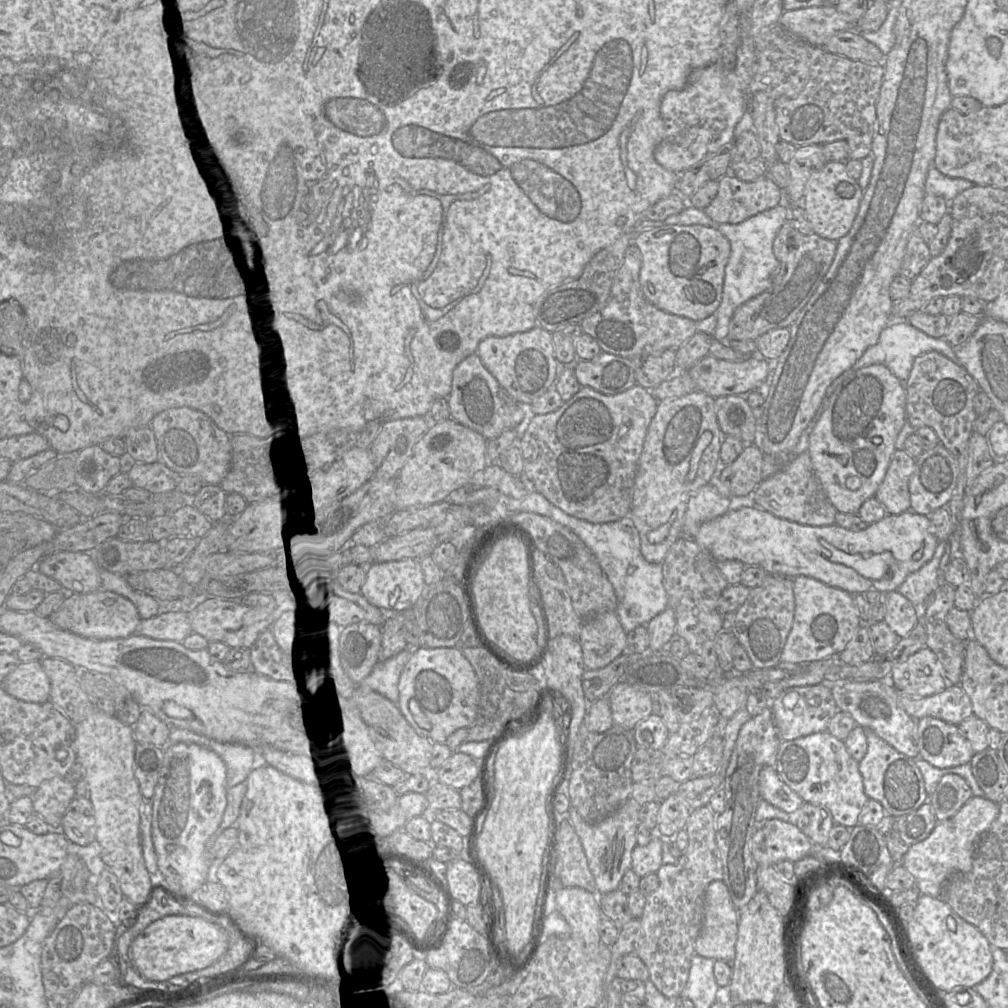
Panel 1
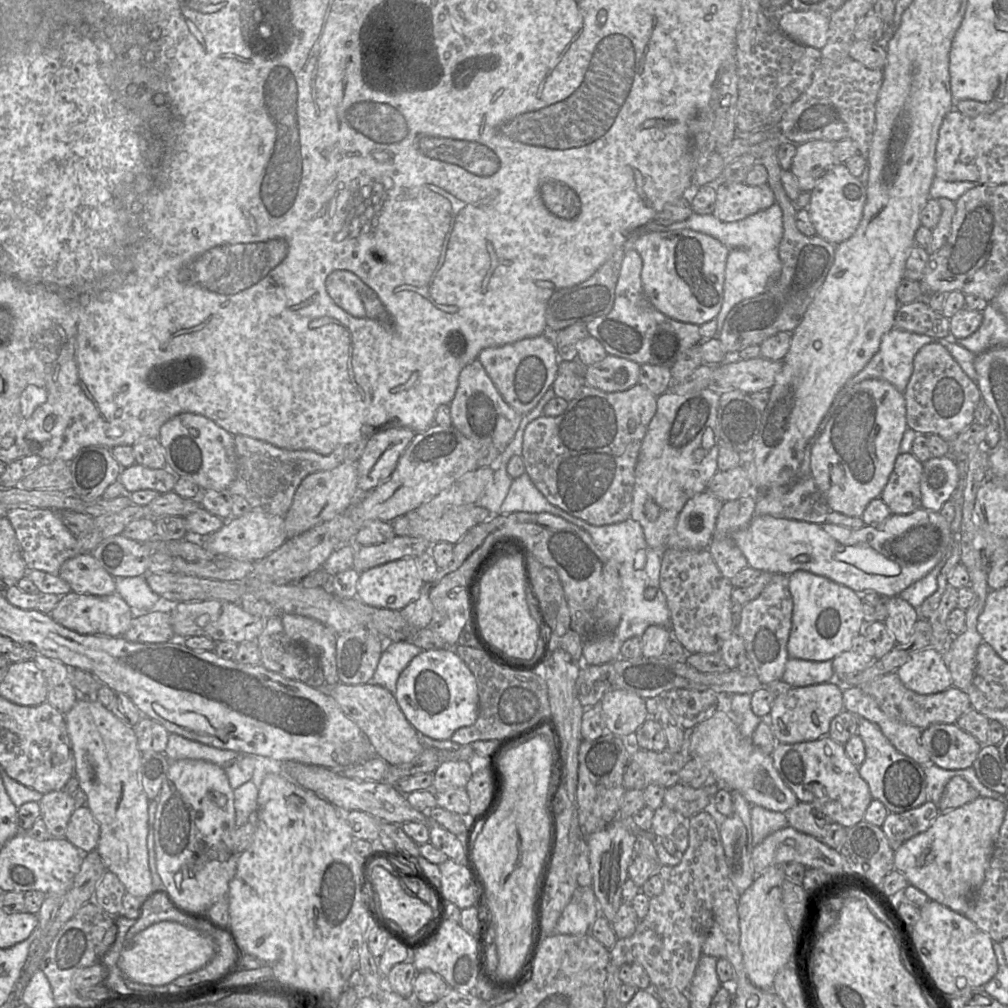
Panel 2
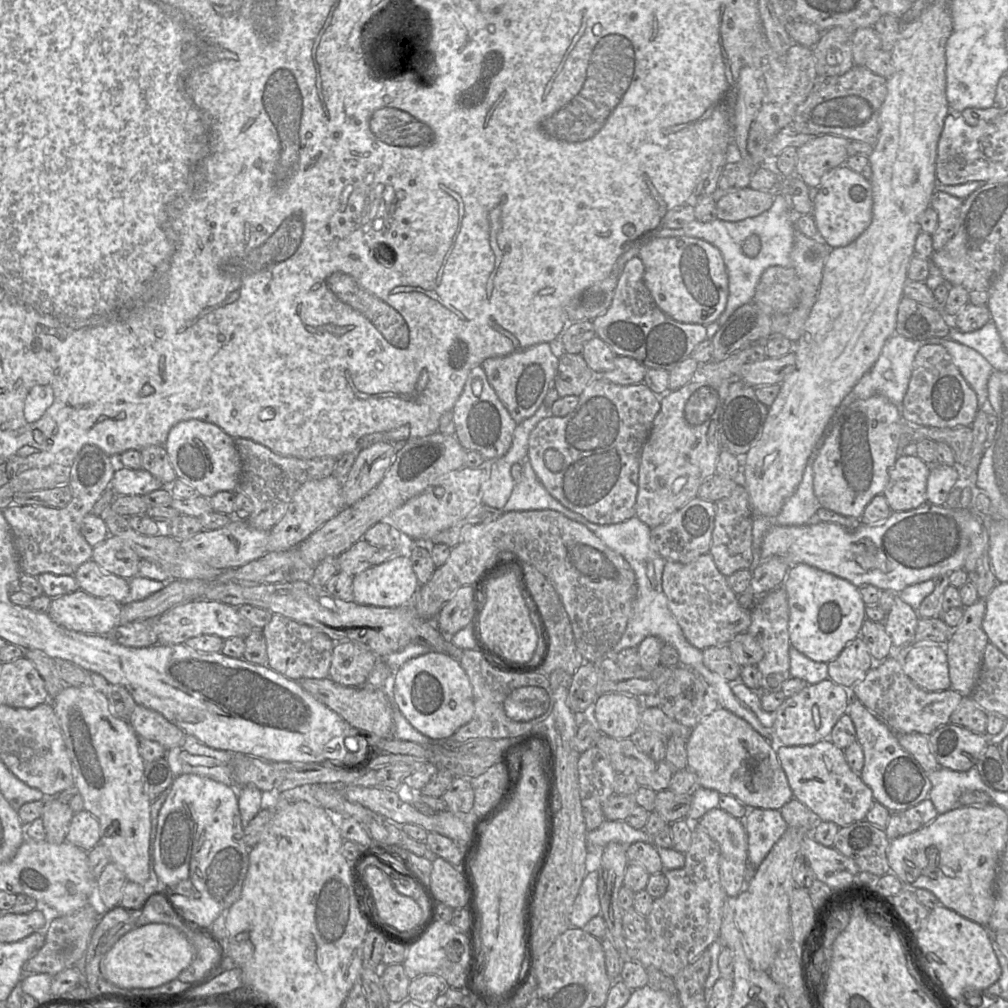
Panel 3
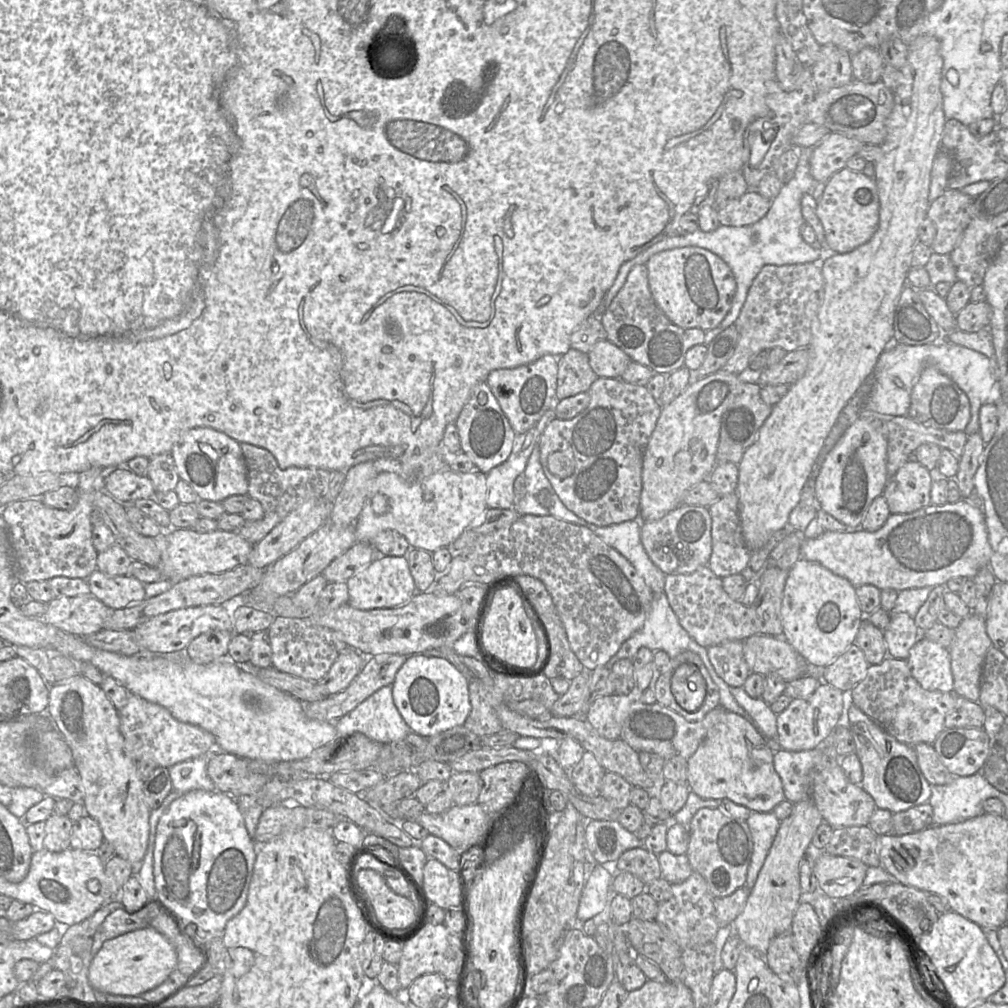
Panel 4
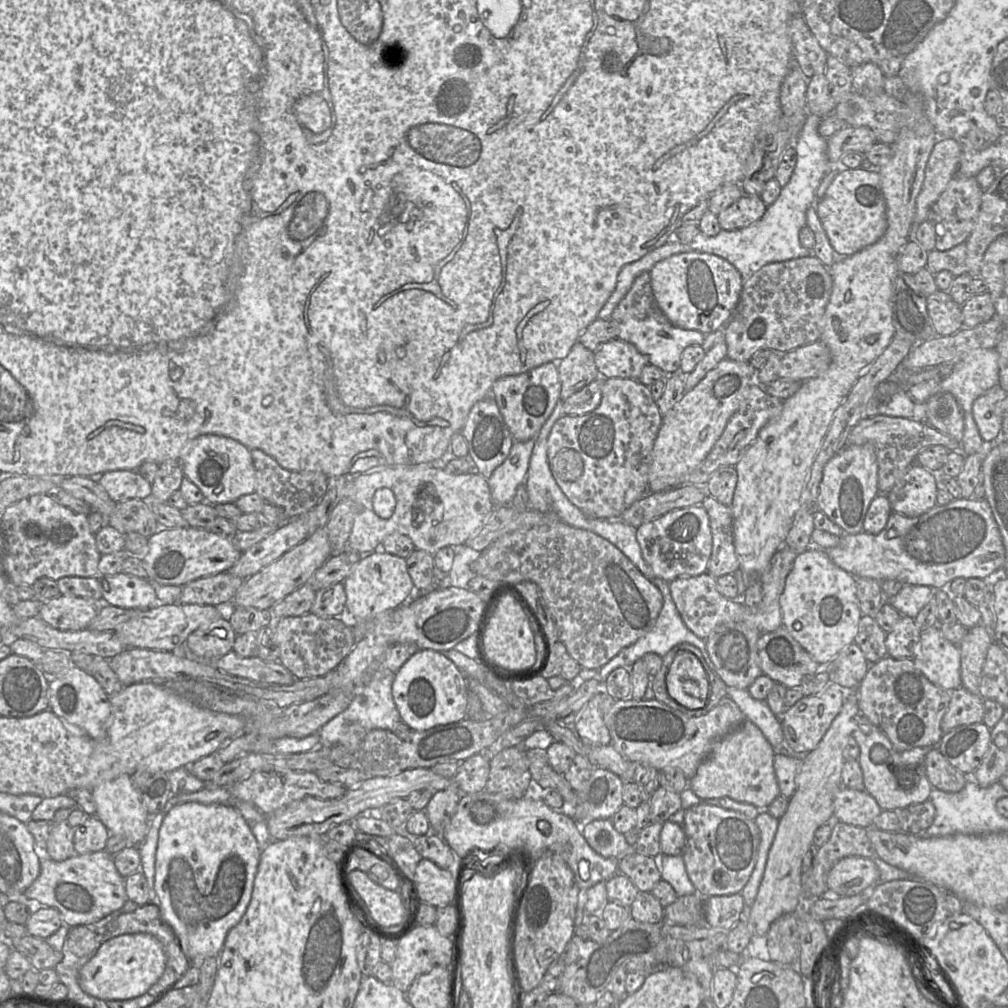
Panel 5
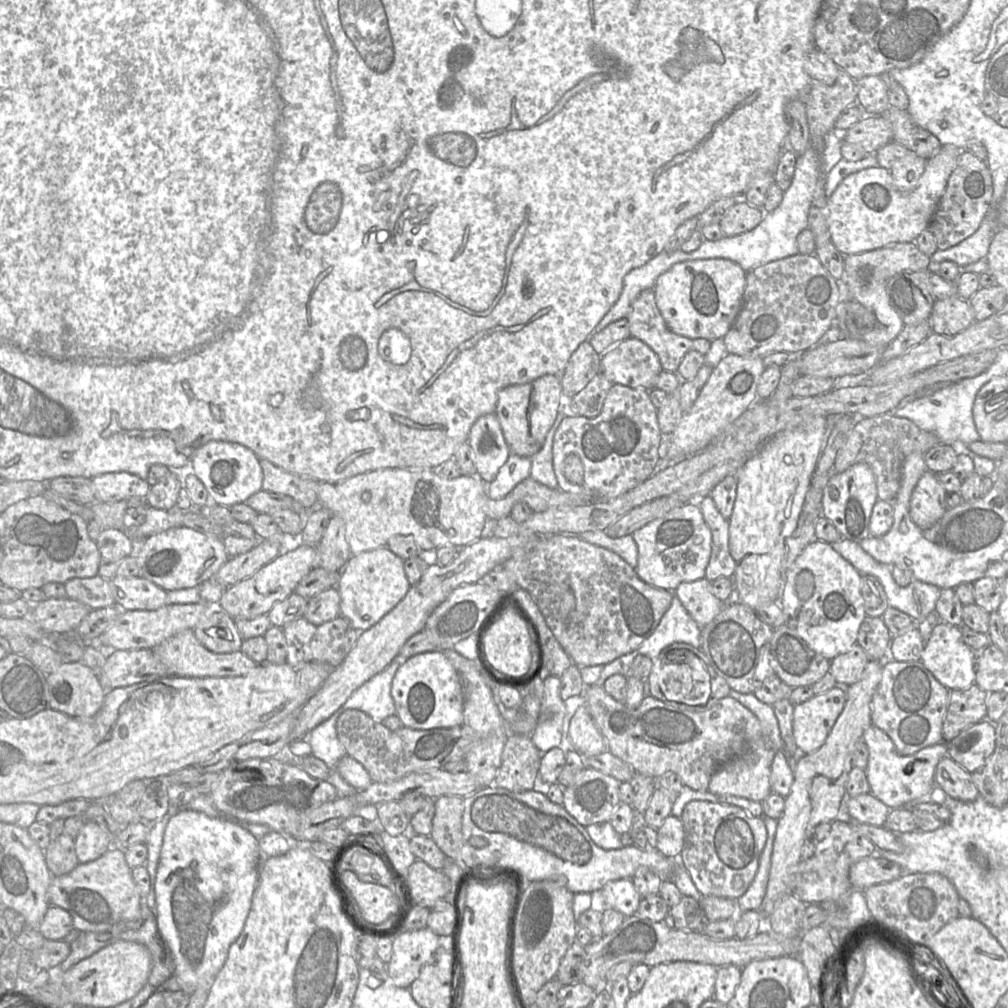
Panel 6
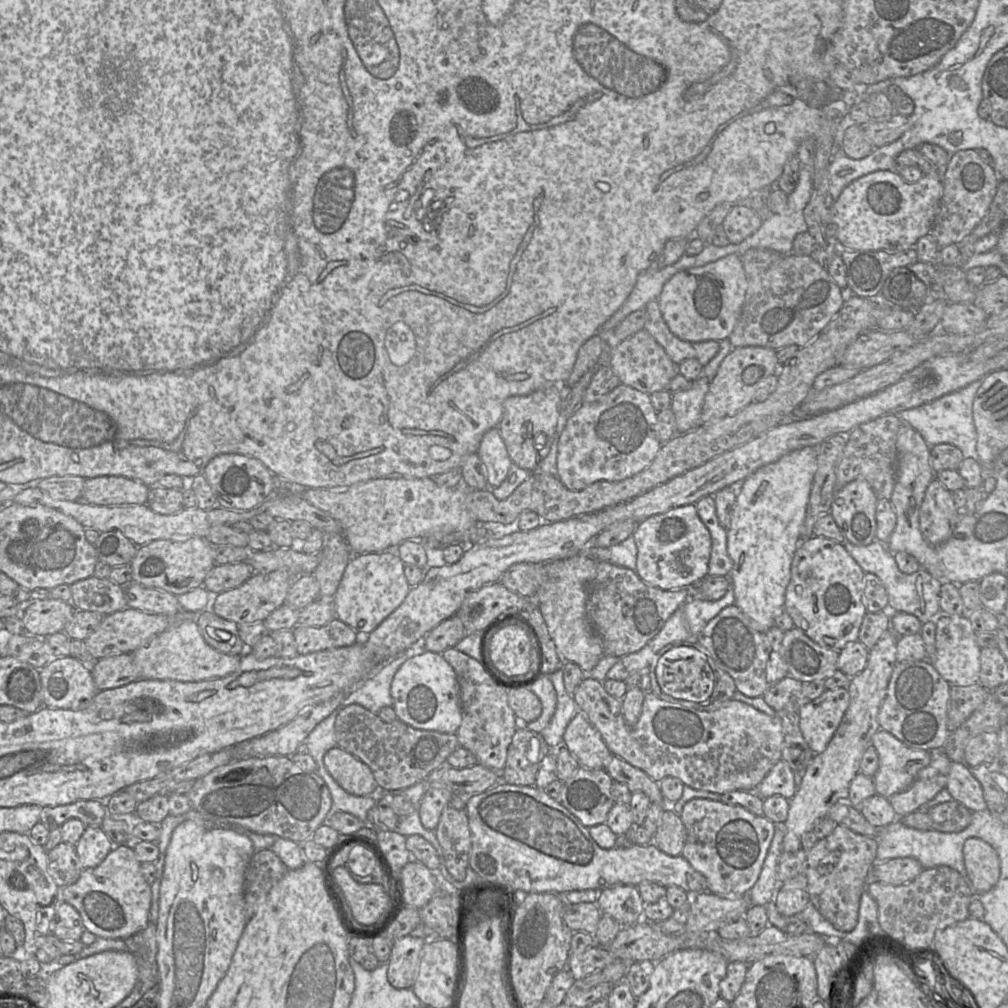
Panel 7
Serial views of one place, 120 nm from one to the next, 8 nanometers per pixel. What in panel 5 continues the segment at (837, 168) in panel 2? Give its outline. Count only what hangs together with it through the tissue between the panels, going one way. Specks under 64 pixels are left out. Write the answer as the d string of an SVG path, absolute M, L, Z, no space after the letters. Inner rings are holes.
M841 168L827 188L822 199L815 203L815 210L829 242L839 255L851 256L876 243L887 230L886 203L878 171L864 168Z

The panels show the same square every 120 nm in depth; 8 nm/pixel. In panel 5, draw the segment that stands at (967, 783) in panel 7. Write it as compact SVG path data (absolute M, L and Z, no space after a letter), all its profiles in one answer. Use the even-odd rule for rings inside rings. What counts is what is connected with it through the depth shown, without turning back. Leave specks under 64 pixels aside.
M937 747L929 748L925 756L925 766L932 788L945 792L959 792L970 777L951 765Z

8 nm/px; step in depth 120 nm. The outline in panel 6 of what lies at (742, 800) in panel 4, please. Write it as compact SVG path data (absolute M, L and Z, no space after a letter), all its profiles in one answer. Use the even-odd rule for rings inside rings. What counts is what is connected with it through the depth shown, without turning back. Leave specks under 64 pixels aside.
M769 745L751 747L720 767L711 777L707 791L762 802L772 793L770 774L775 753Z

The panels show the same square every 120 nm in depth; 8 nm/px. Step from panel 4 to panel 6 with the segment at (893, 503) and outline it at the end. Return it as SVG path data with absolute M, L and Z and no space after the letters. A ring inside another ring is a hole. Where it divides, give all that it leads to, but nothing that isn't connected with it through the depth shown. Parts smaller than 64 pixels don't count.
M926 470L911 495L909 513L912 521L921 529L928 529L936 524L948 509L945 496L946 490L938 481L937 474Z

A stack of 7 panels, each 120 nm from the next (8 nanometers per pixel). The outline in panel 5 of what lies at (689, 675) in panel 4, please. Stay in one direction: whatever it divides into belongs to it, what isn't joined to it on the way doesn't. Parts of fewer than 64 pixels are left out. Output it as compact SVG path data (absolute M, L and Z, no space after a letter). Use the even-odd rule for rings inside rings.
M680 651L666 674L668 695L680 705L696 710L708 699L709 681L698 658L689 651Z

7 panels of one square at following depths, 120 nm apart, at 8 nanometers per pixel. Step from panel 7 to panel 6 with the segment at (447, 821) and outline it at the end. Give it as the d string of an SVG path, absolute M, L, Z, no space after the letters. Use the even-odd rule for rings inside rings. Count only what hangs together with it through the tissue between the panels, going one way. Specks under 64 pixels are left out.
M444 795L434 800L435 815L429 834L442 852L461 866L465 866L461 857L463 798Z

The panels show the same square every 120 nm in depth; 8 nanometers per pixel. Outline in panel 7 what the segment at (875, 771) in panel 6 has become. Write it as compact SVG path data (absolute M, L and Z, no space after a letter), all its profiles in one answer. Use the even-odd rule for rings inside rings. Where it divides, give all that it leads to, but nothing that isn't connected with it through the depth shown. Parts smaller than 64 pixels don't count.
M879 729L873 735L871 744L876 749L879 757L879 768L872 778L875 791L876 794L887 799L906 790L914 782L918 772L928 766L931 761L930 751L911 749L883 729Z

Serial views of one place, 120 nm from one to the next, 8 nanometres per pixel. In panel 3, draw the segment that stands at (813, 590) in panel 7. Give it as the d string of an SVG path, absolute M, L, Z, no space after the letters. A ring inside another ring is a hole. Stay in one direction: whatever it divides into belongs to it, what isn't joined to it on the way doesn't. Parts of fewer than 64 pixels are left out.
M798 563L788 570L783 582L789 606L790 645L816 662L829 663L855 638L866 620L859 588L849 581L813 566Z

